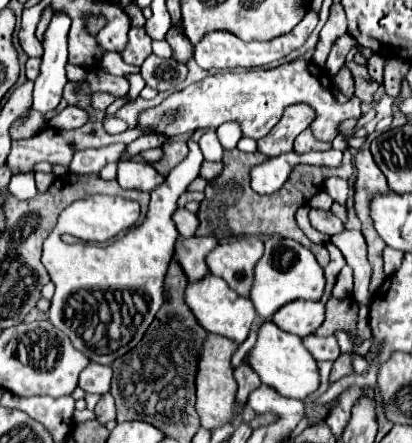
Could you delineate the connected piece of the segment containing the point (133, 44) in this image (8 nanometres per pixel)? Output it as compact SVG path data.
M132 26L130 28L130 40L128 40L128 46L126 50L122 52L122 60L126 64L132 64L132 66L140 66L148 54L152 54L152 48L150 48L150 38L146 34L144 28L136 28Z

